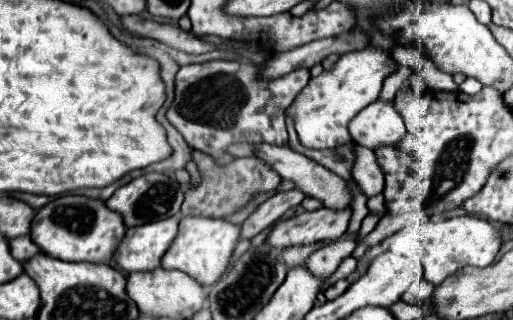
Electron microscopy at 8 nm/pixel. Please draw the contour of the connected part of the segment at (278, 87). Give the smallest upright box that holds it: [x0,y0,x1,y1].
[167,60,307,164]

